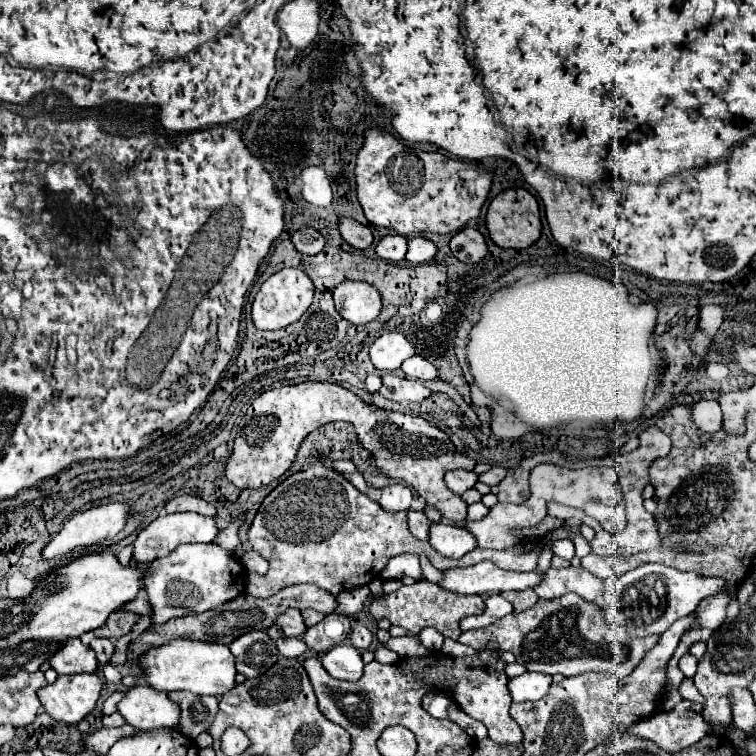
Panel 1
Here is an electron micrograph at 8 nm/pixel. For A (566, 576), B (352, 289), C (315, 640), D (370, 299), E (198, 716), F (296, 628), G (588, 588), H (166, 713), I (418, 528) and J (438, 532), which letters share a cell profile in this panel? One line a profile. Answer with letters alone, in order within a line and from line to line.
A G
B D
C
E
F
H
I
J

